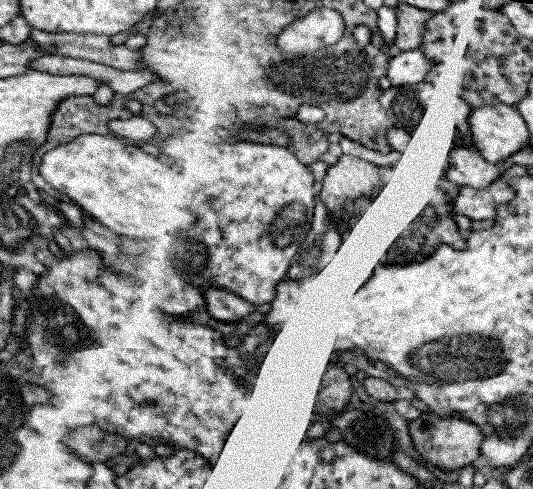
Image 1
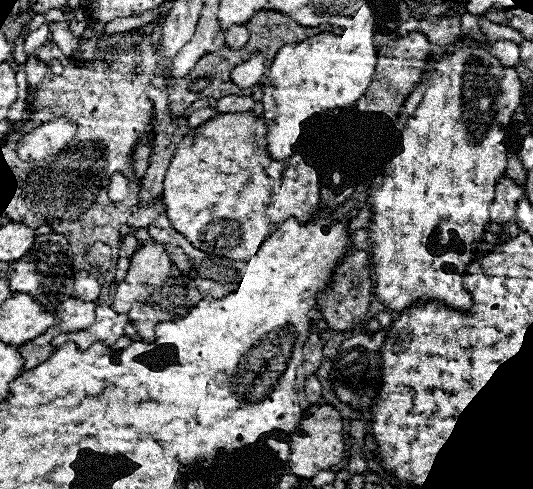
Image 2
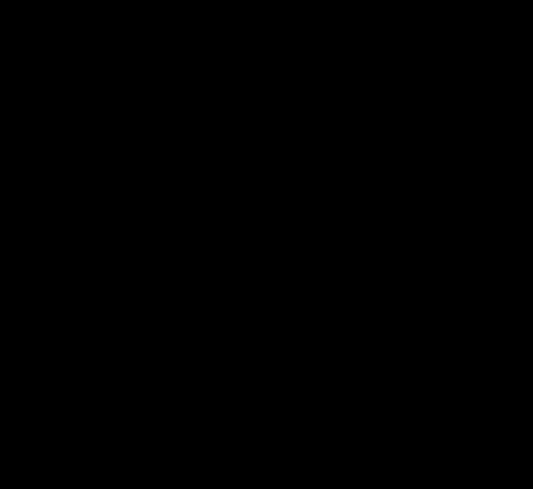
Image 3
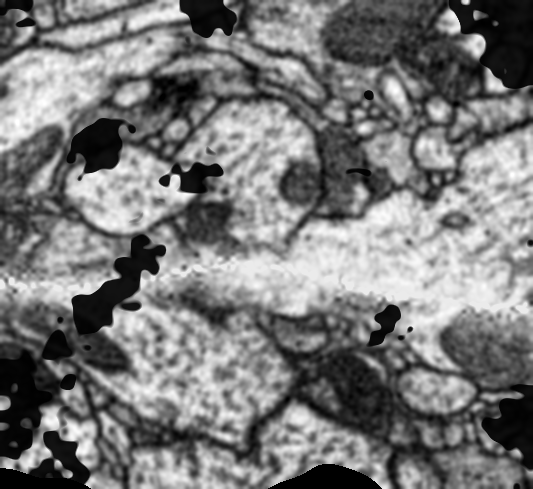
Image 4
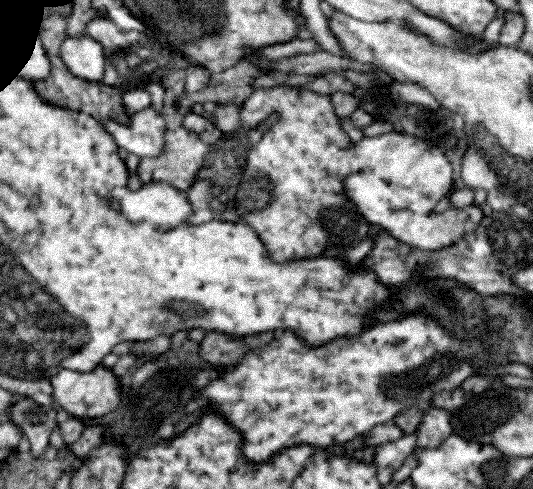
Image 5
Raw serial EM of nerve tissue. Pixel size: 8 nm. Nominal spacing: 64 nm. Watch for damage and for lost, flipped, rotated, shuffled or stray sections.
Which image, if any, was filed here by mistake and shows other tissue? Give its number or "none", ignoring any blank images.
none

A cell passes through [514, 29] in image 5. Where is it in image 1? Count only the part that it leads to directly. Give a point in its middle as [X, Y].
[16, 32]

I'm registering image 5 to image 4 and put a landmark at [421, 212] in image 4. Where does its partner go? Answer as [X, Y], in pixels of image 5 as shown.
[142, 201]

